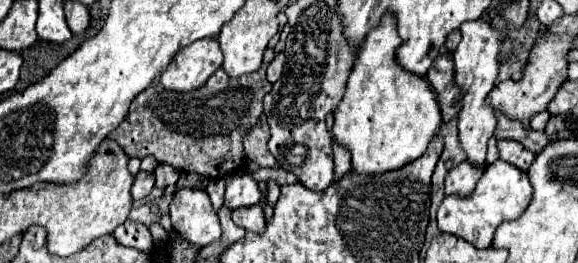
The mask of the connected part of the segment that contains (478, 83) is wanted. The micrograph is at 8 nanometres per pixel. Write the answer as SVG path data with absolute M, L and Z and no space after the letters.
M464 22L460 26L462 42L454 50L454 64L456 64L456 84L462 88L464 106L458 114L458 130L460 130L460 144L464 152L468 154L468 160L472 164L482 166L486 156L486 144L494 136L496 128L496 116L488 104L488 94L496 86L498 68L502 60L500 46L506 40L502 32L492 28L488 22Z

